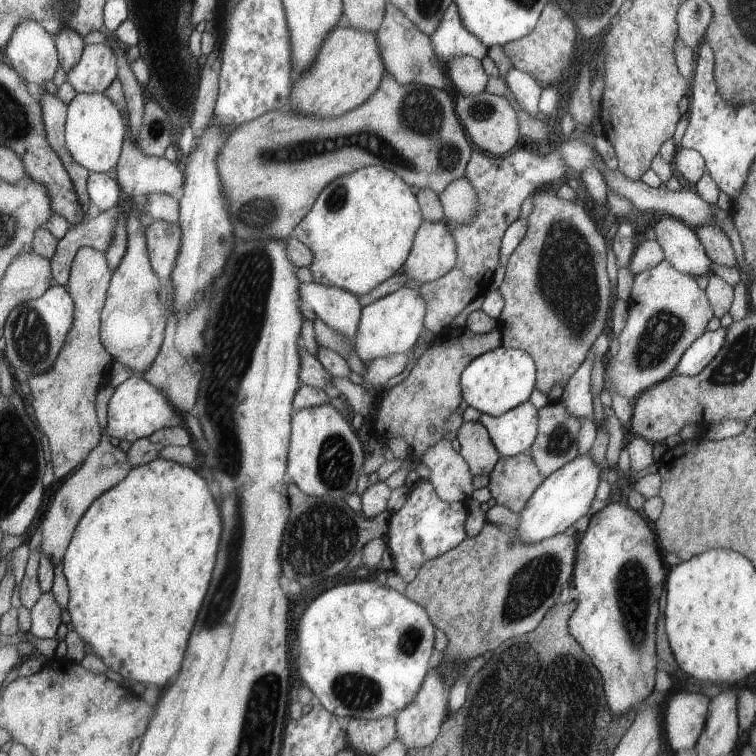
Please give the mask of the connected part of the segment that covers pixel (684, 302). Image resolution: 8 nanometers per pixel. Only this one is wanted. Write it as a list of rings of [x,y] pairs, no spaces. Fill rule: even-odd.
[[[666,259],[654,269],[635,275],[628,303],[628,319],[618,338],[618,353],[613,357],[607,354],[604,361],[604,388],[600,392],[604,407],[613,402],[613,392],[629,400],[673,374],[683,354],[703,336],[712,318],[713,306],[696,284],[696,277],[677,271]]]

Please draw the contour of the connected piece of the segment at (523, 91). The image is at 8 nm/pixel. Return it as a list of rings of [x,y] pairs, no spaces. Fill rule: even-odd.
[[[512,67],[506,74],[507,86],[514,93],[516,100],[532,117],[536,117],[538,112],[538,98],[542,92],[542,86],[538,80],[530,73]]]

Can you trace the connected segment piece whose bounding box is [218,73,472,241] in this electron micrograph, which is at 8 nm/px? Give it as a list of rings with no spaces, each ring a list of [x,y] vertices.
[[[386,73],[382,84],[380,84],[376,92],[367,101],[364,101],[362,105],[349,110],[339,117],[318,119],[308,115],[299,115],[288,109],[284,112],[270,111],[254,120],[244,121],[240,124],[240,128],[229,134],[218,156],[219,173],[223,178],[223,189],[227,191],[227,197],[231,200],[231,221],[234,223],[236,238],[240,238],[241,241],[245,241],[248,238],[268,239],[270,241],[272,239],[280,240],[290,237],[294,234],[296,225],[307,216],[308,211],[315,204],[315,200],[319,197],[322,189],[330,185],[335,178],[353,173],[367,166],[383,166],[388,170],[393,170],[396,174],[400,175],[400,178],[404,179],[404,182],[407,182],[415,190],[432,189],[438,194],[442,193],[452,181],[465,176],[468,161],[471,160],[472,146],[470,146],[466,134],[464,134],[464,128],[462,128],[462,124],[460,124],[461,120],[458,120],[458,117],[456,116],[456,112],[454,112],[454,100],[444,90],[434,87],[430,88],[428,85],[418,83],[404,85],[399,83],[390,73]]]

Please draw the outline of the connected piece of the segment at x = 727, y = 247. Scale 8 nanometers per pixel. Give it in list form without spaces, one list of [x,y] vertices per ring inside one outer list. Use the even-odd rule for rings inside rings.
[[[700,225],[695,231],[711,262],[730,267],[737,266],[730,239],[718,225]]]

